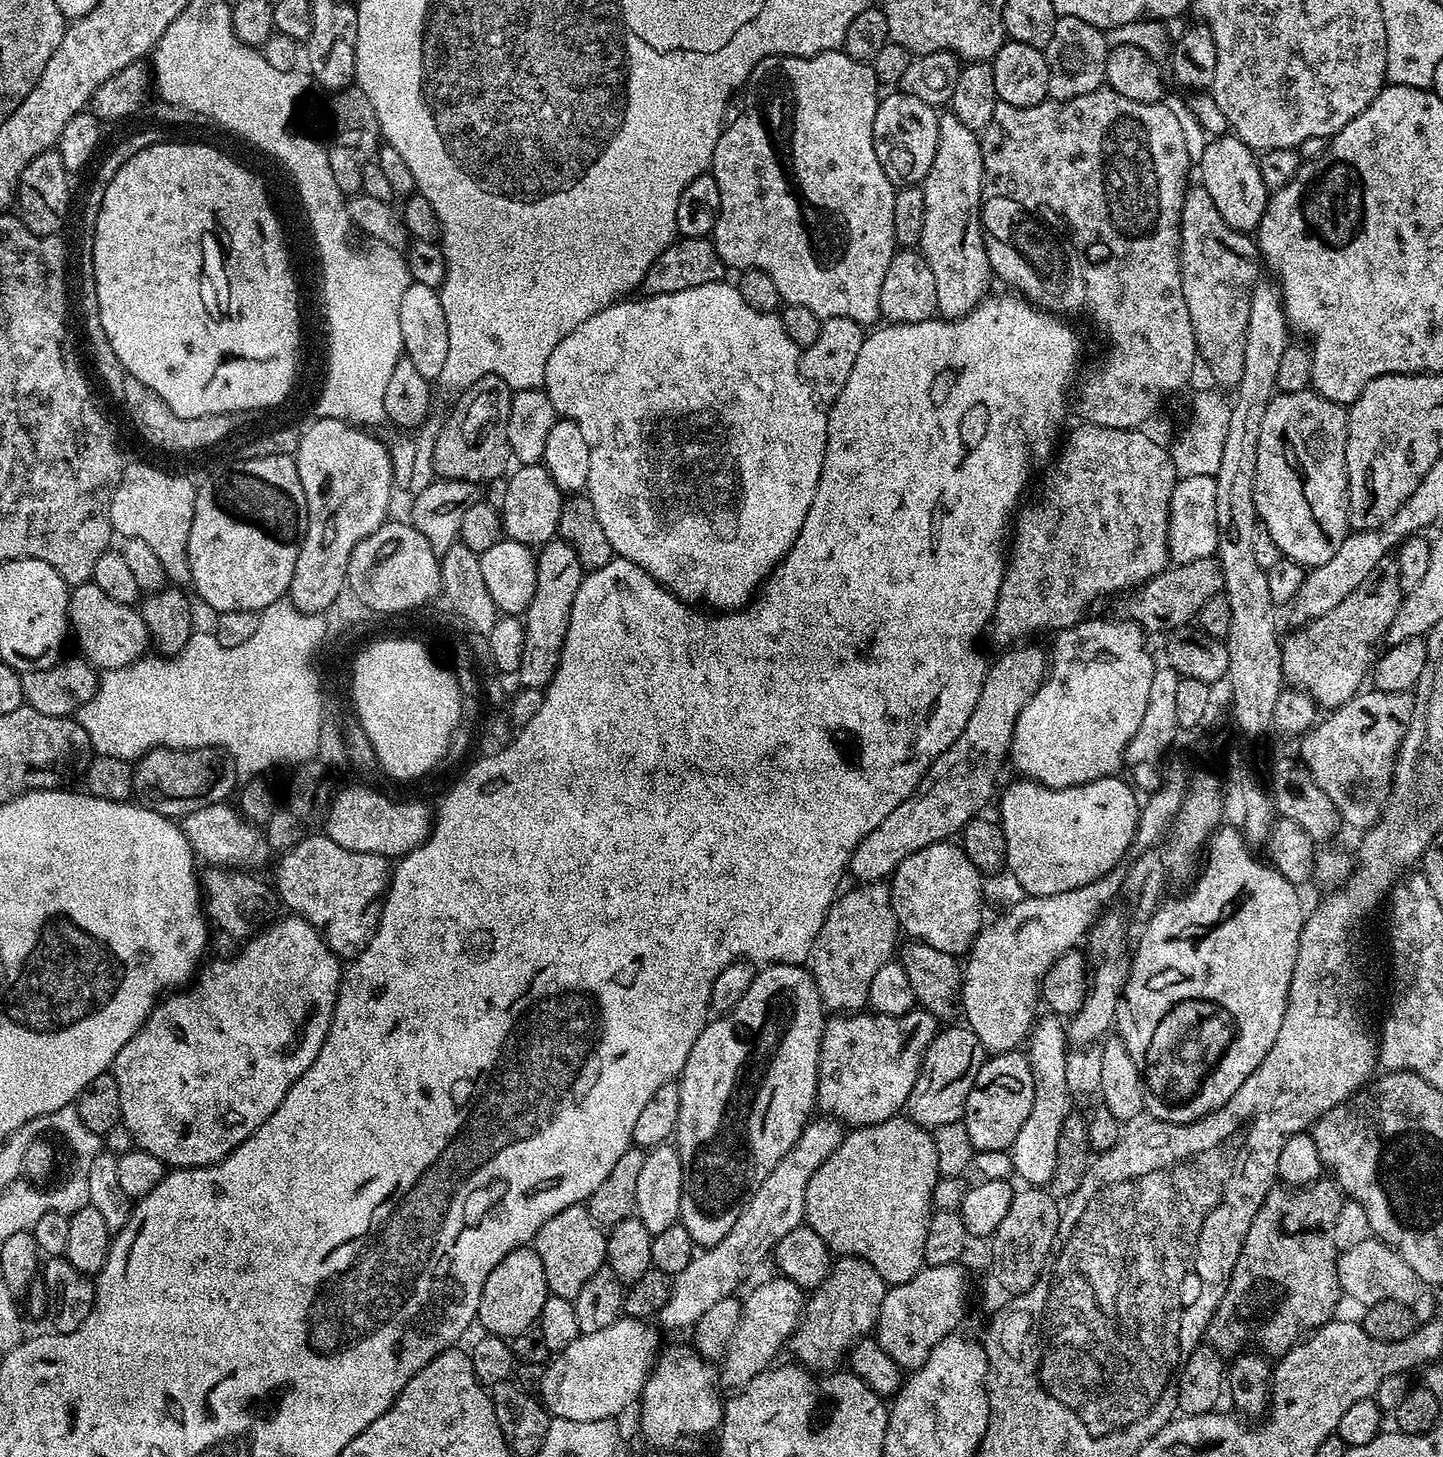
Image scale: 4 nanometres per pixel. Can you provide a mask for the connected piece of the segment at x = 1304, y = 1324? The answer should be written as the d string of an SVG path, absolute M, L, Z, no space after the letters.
M1321 1178L1317 1180L1315 1184L1310 1184L1307 1188L1301 1188L1299 1190L1289 1190L1284 1186L1273 1186L1273 1188L1270 1189L1262 1202L1262 1206L1258 1210L1258 1214L1254 1216L1254 1222L1250 1224L1250 1230L1244 1239L1240 1257L1234 1266L1232 1276L1228 1280L1226 1294L1214 1314L1212 1323L1208 1325L1206 1340L1217 1352L1221 1354L1229 1354L1228 1352L1232 1352L1231 1354L1240 1354L1247 1349L1244 1347L1249 1344L1249 1346L1252 1347L1249 1349L1255 1350L1265 1357L1279 1358L1286 1355L1294 1345L1311 1336L1316 1329L1322 1327L1323 1324L1328 1323L1329 1320L1337 1315L1336 1307L1340 1304L1340 1298L1342 1299L1338 1270L1336 1269L1338 1257L1338 1249L1336 1250L1336 1227L1340 1224L1340 1200L1342 1201L1340 1185L1331 1178Z

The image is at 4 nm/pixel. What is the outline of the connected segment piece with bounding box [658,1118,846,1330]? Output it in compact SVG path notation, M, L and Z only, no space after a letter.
M831 1118L813 1119L806 1127L798 1142L770 1170L766 1182L758 1186L754 1198L738 1214L738 1222L730 1226L730 1234L722 1238L712 1248L705 1248L693 1255L690 1266L682 1270L672 1282L672 1293L665 1305L658 1311L658 1320L668 1328L691 1329L722 1298L733 1295L736 1287L763 1262L773 1255L776 1243L790 1230L805 1223L804 1207L806 1206L807 1186L814 1179L816 1171L838 1150L846 1137L846 1132L837 1121Z

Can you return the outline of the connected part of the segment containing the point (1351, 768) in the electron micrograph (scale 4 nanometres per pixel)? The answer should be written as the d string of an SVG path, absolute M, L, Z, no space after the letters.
M1361 691L1342 707L1329 711L1325 715L1328 717L1299 741L1299 759L1310 770L1314 782L1322 786L1322 794L1334 802L1347 827L1371 829L1385 811L1392 795L1396 757L1410 735L1412 704L1408 699L1395 692Z

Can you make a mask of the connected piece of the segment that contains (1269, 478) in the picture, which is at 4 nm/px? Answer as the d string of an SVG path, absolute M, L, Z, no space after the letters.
M1305 390L1295 393L1291 398L1284 394L1273 396L1270 406L1266 406L1266 418L1262 418L1262 426L1258 434L1258 474L1254 478L1254 502L1256 503L1256 515L1263 531L1270 534L1270 538L1278 546L1281 557L1301 564L1306 570L1330 562L1338 553L1345 539L1350 533L1348 523L1348 482L1342 475L1344 472L1344 442L1348 434L1348 413L1343 407L1326 398L1322 398L1314 390Z

